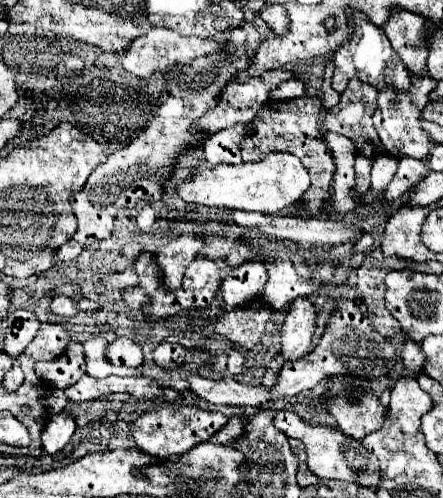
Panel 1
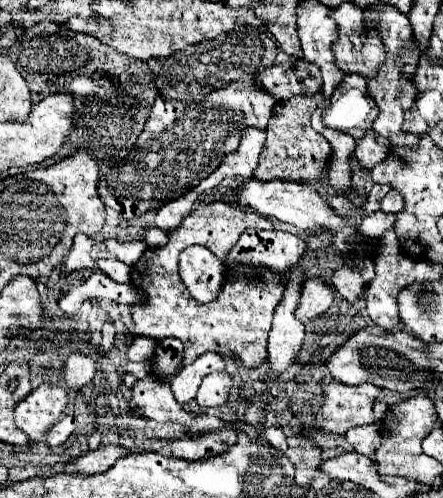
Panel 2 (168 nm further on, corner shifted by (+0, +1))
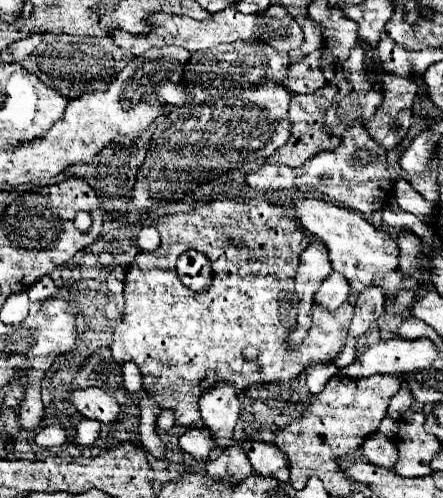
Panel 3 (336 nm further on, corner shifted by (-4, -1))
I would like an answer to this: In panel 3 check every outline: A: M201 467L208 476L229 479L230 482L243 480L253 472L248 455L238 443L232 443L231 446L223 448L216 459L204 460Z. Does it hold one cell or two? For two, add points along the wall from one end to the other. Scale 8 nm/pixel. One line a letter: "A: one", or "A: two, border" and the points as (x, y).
A: one

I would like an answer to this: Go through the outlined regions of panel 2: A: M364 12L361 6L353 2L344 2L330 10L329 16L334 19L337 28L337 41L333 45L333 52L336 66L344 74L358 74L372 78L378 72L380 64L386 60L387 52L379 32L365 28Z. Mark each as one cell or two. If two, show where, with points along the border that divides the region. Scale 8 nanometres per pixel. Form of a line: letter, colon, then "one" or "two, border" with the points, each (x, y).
A: one

